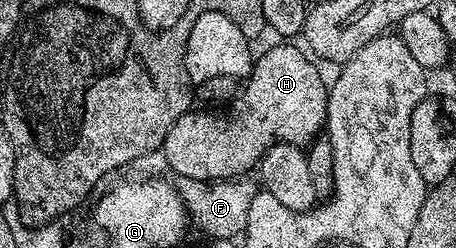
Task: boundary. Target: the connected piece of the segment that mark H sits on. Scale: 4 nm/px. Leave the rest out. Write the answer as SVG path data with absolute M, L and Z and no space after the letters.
M278 44L271 50L257 55L253 70L245 79L240 92L234 95L225 108L191 108L172 128L168 128L168 136L161 148L161 155L166 165L179 178L220 182L237 180L250 169L257 167L263 154L275 146L277 142L287 142L293 146L307 147L323 131L326 125L326 109L328 108L328 82L318 75L319 63L301 45Z

